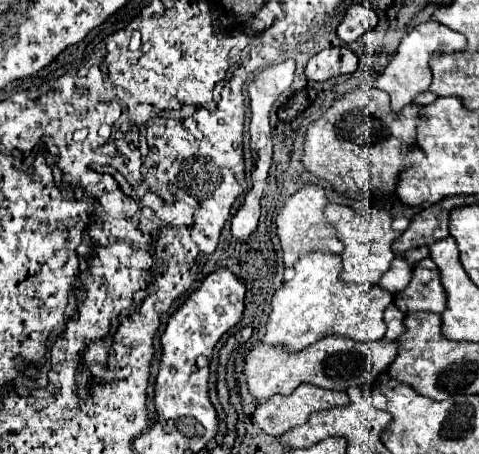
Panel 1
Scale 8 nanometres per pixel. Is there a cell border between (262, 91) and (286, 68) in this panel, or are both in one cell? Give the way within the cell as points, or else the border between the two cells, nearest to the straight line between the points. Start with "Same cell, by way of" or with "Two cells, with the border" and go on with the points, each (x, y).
Same cell, by way of (272, 78)

